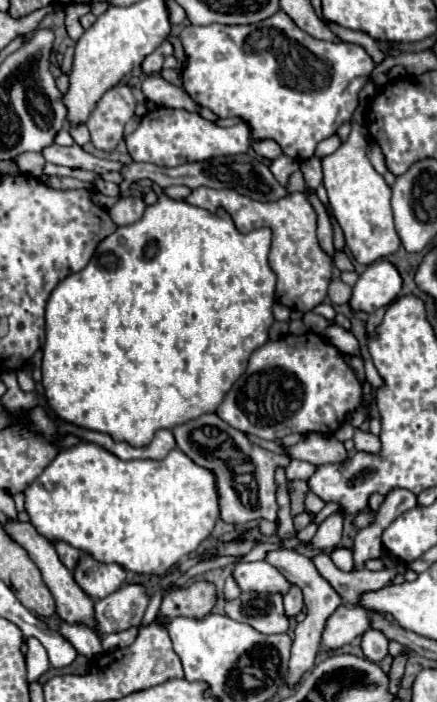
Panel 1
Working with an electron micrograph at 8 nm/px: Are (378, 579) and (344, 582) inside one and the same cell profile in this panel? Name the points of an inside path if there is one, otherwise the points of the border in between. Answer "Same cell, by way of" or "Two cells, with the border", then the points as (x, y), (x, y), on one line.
Same cell, by way of (360, 575)

